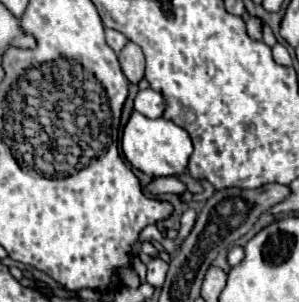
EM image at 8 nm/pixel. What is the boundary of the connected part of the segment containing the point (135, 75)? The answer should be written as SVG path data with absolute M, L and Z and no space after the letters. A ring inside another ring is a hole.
M128 43L120 53L118 53L122 71L126 79L134 85L138 85L144 79L144 53L136 43Z

